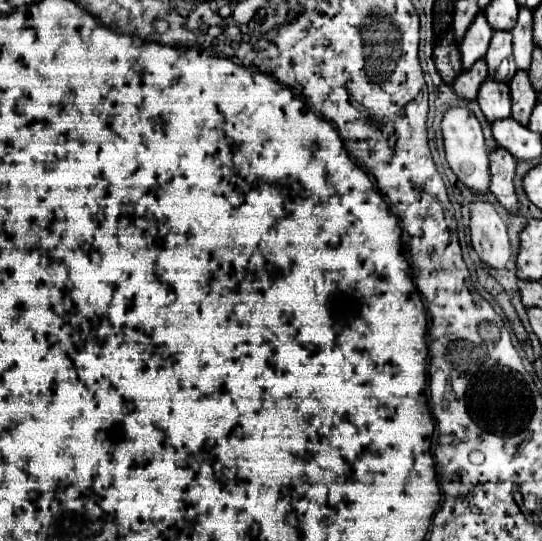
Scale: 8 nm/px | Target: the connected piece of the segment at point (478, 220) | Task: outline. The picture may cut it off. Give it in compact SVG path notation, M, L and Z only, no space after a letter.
M477 198L471 204L471 244L483 264L493 270L505 270L511 258L507 226L489 200Z

